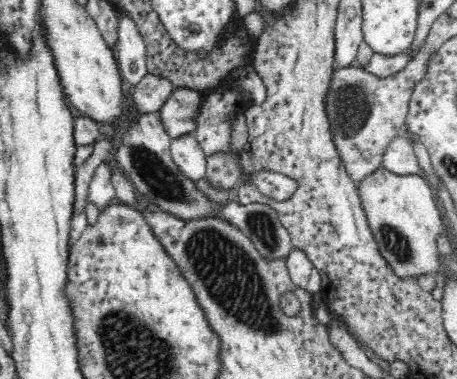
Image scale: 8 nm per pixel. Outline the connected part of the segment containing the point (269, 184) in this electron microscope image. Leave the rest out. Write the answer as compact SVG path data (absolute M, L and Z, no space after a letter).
M241 159L238 164L241 165L240 178L234 184L234 188L238 190L242 187L251 188L258 191L258 194L278 202L288 200L297 191L297 182L281 172L264 168L245 168L245 165L241 164Z

